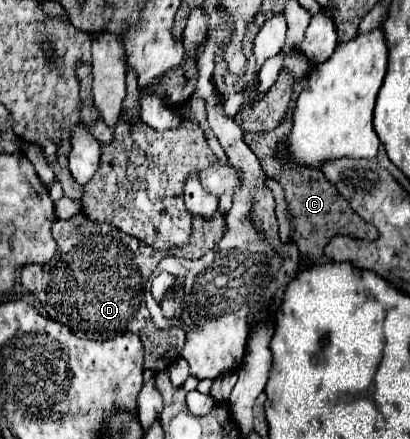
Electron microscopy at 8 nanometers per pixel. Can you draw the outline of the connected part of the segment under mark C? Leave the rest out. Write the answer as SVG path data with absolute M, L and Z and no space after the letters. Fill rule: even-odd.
M284 118L282 124L278 124L276 130L272 132L262 132L262 134L244 134L244 142L252 148L252 152L258 156L264 172L268 178L276 180L284 188L284 196L288 202L288 208L294 216L294 234L292 240L296 242L302 262L306 266L314 266L322 258L324 246L334 238L334 236L350 236L350 238L360 238L366 242L374 242L378 238L378 230L364 222L354 210L348 206L348 202L336 192L332 182L324 178L324 174L316 168L294 168L294 166L284 166L276 160L274 148L284 138L290 130L290 120Z

